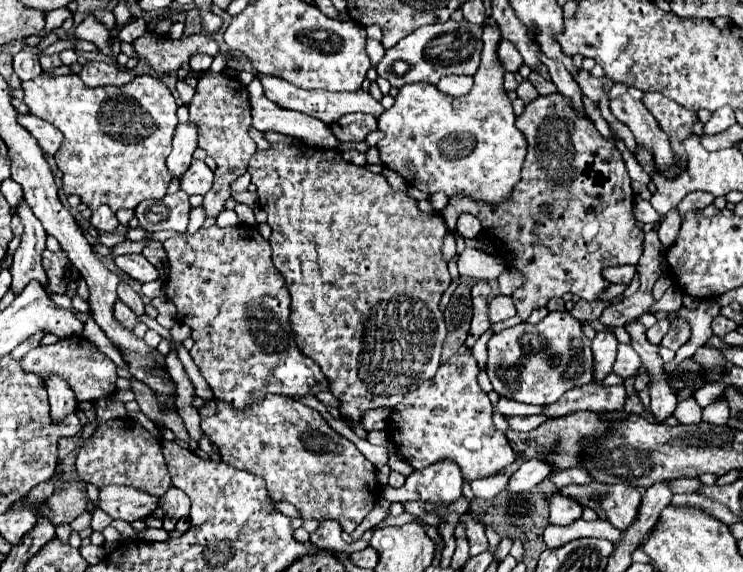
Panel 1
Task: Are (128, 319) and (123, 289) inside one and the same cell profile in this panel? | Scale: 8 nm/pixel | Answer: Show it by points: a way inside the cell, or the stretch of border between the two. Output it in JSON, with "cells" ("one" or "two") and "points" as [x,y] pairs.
{"cells":"two","points":[[118,299],[124,302],[126,306],[129,306],[132,309],[132,312],[134,312],[134,314],[137,314],[139,321]]}

